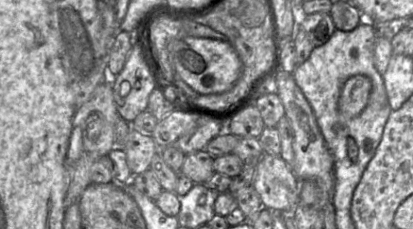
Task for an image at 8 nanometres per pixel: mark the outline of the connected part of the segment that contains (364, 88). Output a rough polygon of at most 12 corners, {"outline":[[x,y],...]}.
{"outline":[[346,80],[338,101],[340,121],[364,110],[371,80]]}

